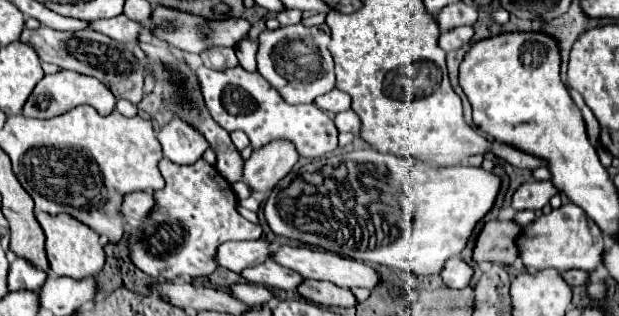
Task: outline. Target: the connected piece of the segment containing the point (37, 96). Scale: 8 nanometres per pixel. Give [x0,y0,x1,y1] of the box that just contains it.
[23,71,117,119]

